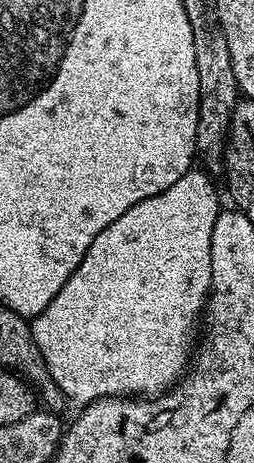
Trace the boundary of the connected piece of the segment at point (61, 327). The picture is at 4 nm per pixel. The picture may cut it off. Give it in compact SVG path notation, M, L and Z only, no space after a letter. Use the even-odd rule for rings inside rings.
M197 166L190 168L187 174L183 174L183 178L178 178L172 186L167 186L167 190L163 190L151 198L143 198L143 202L131 206L131 210L127 210L127 214L119 214L119 218L115 218L115 222L111 222L111 226L107 226L107 230L103 230L103 234L99 234L99 238L95 238L95 242L91 242L83 262L79 262L75 274L71 274L71 278L67 278L67 282L63 282L63 290L59 290L59 294L55 294L55 298L51 298L47 310L32 317L31 327L35 342L39 346L39 354L43 354L43 362L47 366L49 377L57 383L66 401L73 403L74 400L77 406L84 406L108 396L126 398L160 396L162 392L168 392L190 367L191 357L195 352L193 327L196 324L198 327L199 321L206 311L209 293L213 287L211 230L215 230L215 218L223 210L223 204L217 201L217 188L213 185L212 178L207 173L200 172L199 168Z

